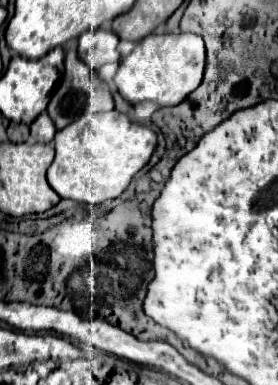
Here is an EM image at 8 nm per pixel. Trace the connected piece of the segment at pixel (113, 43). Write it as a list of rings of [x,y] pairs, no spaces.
[[[108,24],[100,26],[94,32],[86,32],[80,36],[78,54],[94,70],[104,66],[106,62],[118,62],[120,60],[118,36],[114,34],[114,30]]]

